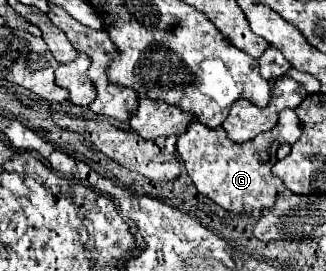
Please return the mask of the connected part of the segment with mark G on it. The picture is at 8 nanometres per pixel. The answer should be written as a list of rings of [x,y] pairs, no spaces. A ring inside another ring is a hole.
[[[294,109],[281,111],[275,129],[265,133],[263,139],[257,137],[245,143],[233,143],[223,127],[209,129],[195,119],[187,131],[177,137],[177,155],[185,163],[185,169],[201,195],[209,197],[227,211],[253,213],[255,209],[261,211],[265,207],[273,207],[277,201],[277,189],[281,181],[271,175],[271,155],[275,155],[283,143],[293,145],[301,134],[302,129]]]

